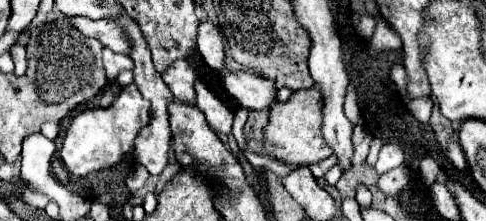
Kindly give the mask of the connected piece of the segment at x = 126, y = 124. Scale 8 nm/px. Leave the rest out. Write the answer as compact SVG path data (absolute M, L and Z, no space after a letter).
M130 83L122 89L116 101L106 109L87 109L72 119L62 141L60 158L72 175L84 177L92 171L108 169L122 161L122 157L134 147L134 139L140 129L150 125L150 101L146 101L138 87Z

